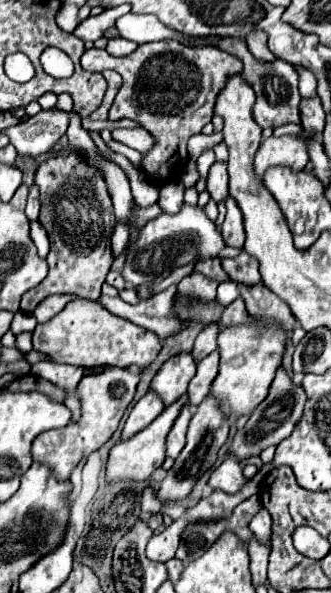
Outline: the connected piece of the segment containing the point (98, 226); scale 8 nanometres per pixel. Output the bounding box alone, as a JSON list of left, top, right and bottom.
[21,151,115,313]

